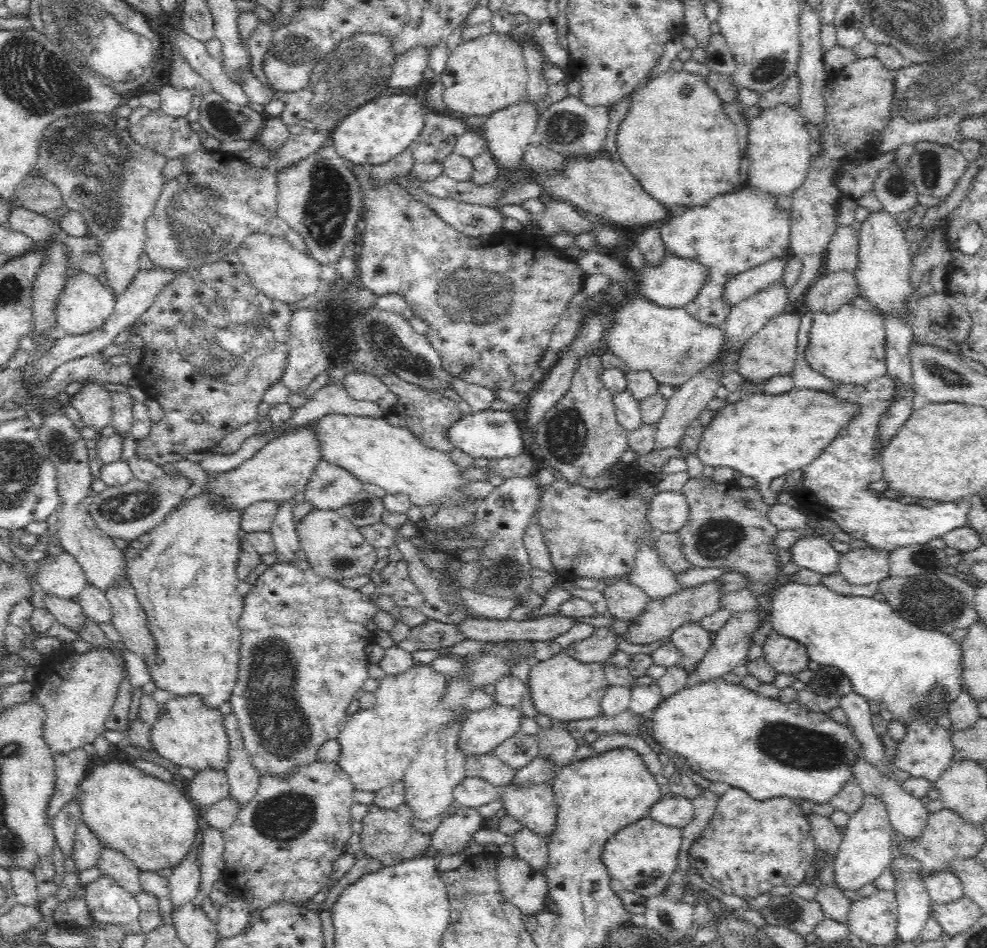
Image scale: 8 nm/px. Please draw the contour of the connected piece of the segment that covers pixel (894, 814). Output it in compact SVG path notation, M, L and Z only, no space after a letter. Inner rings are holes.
M862 756L854 762L852 773L854 773L854 780L860 785L865 794L881 798L881 801L886 805L891 825L896 833L904 834L907 840L920 840L929 818L926 804L923 804L919 798L913 797L904 791L901 783L898 783L894 776L886 777L886 775L878 772L878 769L868 763Z

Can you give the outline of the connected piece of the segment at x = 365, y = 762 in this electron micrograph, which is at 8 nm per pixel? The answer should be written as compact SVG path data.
M430 665L414 666L409 672L397 675L386 675L375 690L376 704L368 710L360 709L349 716L344 728L338 734L340 741L340 756L336 762L340 769L350 775L355 790L376 792L382 788L396 784L405 777L406 767L413 762L418 748L422 746L422 740L426 732L432 726L441 726L454 717L459 710L441 710L440 700L444 698L444 692L448 688L449 676L436 672Z

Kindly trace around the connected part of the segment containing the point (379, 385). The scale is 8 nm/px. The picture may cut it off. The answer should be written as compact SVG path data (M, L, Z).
M348 373L340 384L354 400L377 402L386 397L389 389L377 376L368 373Z

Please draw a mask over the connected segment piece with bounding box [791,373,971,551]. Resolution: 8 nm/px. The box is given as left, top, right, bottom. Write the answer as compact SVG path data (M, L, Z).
M886 373L877 380L864 385L852 385L844 383L836 383L838 389L830 392L833 396L844 398L849 402L860 404L862 414L848 424L848 428L844 428L838 434L838 437L832 440L832 444L820 454L820 458L816 458L810 466L804 468L804 476L802 476L802 488L794 490L791 493L793 498L800 504L804 510L810 510L814 514L822 518L832 519L838 527L845 533L856 540L864 540L871 547L880 550L893 551L900 547L910 546L913 544L926 545L932 538L944 536L944 534L969 526L968 514L970 512L970 498L964 497L959 501L934 503L929 507L922 507L916 504L904 504L899 500L881 497L880 492L871 492L868 485L871 482L883 480L883 467L881 462L880 440L877 440L878 428L880 428L880 418L888 412L888 408L892 408L892 403L896 400L896 390L898 383L892 381L891 376Z

